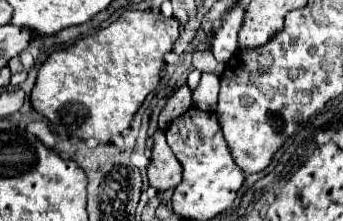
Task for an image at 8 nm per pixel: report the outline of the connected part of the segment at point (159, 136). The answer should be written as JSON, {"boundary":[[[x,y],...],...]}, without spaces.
{"boundary":[[[162,130],[154,132],[154,146],[148,164],[148,180],[156,190],[176,188],[178,182],[182,180],[182,166],[174,158],[170,146],[166,144]]]}

